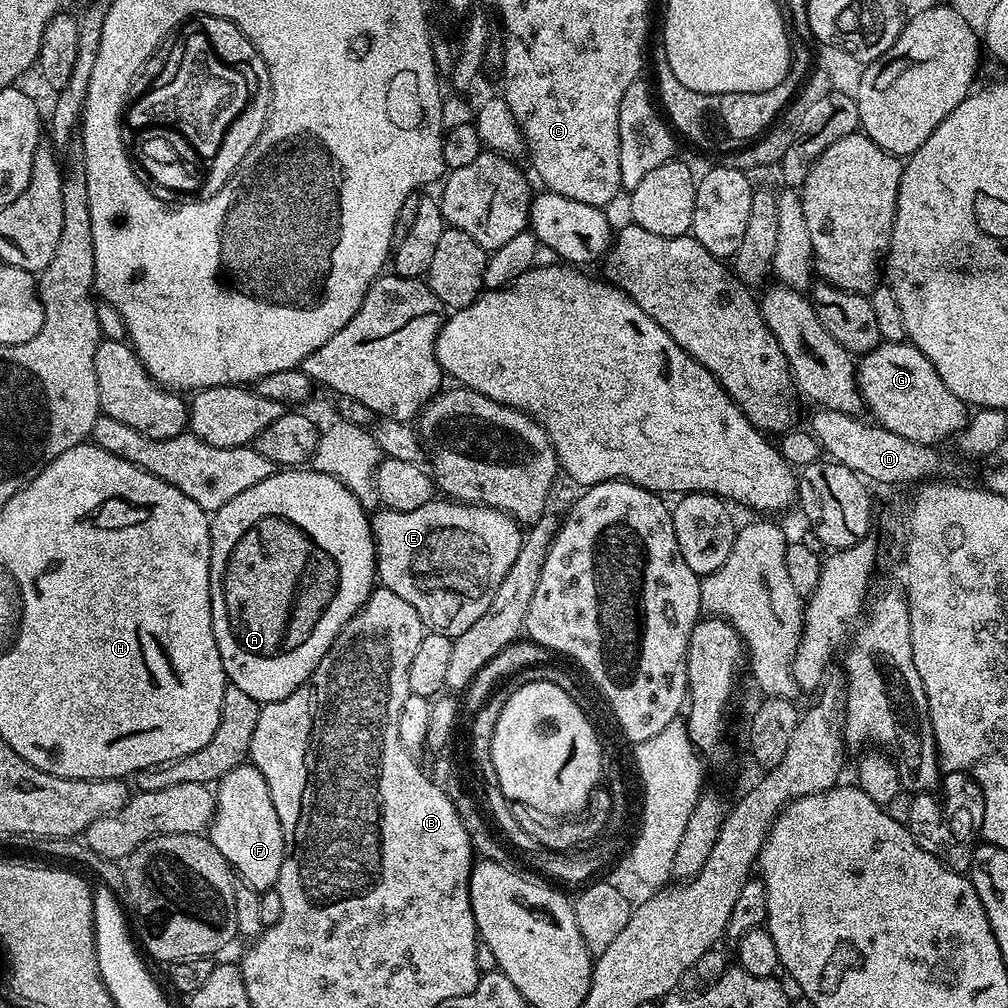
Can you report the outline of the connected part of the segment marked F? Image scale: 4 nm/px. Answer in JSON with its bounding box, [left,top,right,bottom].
[206,762,284,893]

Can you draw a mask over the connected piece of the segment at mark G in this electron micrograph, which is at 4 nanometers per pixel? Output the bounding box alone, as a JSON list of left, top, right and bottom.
[856,342,970,446]

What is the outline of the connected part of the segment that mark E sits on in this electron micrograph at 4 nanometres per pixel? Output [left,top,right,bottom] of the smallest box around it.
[371,498,524,637]

